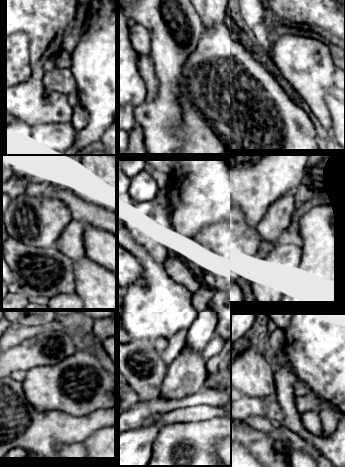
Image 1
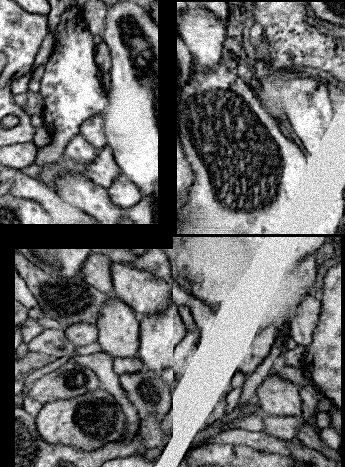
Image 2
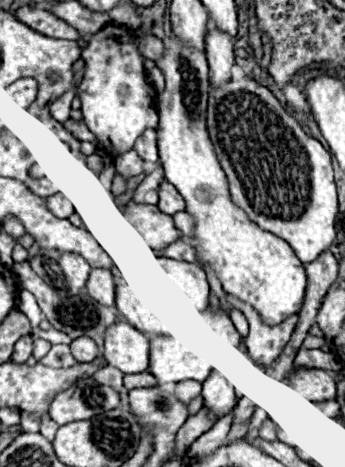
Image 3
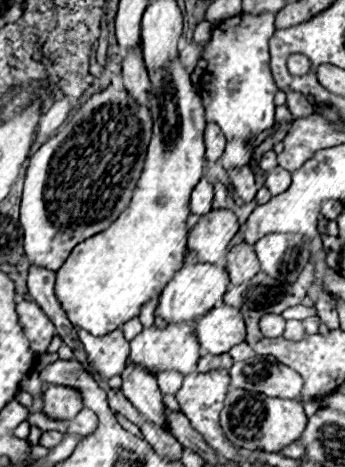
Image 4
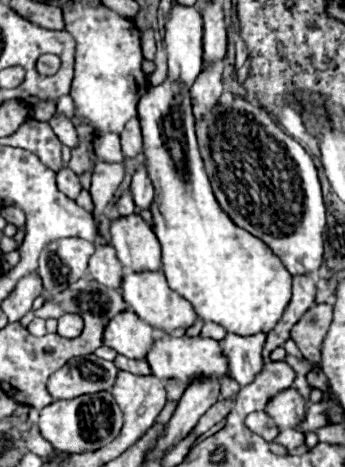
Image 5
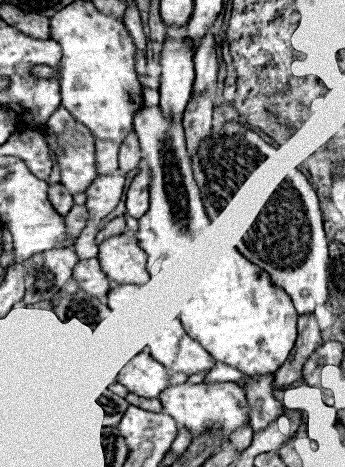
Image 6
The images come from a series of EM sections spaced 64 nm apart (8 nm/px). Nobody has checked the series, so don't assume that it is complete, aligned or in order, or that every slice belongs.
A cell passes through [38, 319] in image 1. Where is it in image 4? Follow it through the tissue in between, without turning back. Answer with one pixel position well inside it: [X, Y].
[293, 331]

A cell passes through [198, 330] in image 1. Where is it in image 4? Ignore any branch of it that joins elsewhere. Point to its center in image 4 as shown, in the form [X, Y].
[139, 386]

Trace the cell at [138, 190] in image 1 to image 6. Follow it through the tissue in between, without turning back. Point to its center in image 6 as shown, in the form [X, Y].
[139, 192]

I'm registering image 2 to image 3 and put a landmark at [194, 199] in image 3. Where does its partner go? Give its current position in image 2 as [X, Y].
[146, 190]

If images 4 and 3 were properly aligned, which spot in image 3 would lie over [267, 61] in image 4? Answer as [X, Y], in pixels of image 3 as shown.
[85, 70]

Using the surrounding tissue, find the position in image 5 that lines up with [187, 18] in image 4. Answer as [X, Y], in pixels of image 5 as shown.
[157, 18]

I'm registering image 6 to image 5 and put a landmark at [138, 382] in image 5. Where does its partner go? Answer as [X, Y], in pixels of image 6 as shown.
[146, 417]

